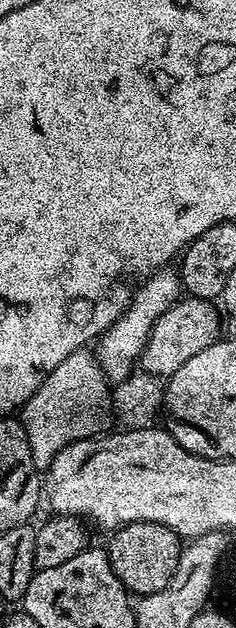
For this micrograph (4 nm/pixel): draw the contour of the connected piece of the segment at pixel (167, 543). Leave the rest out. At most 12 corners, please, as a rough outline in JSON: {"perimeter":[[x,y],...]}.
{"perimeter":[[154,522],[122,524],[106,555],[129,593],[170,582],[181,537]]}

